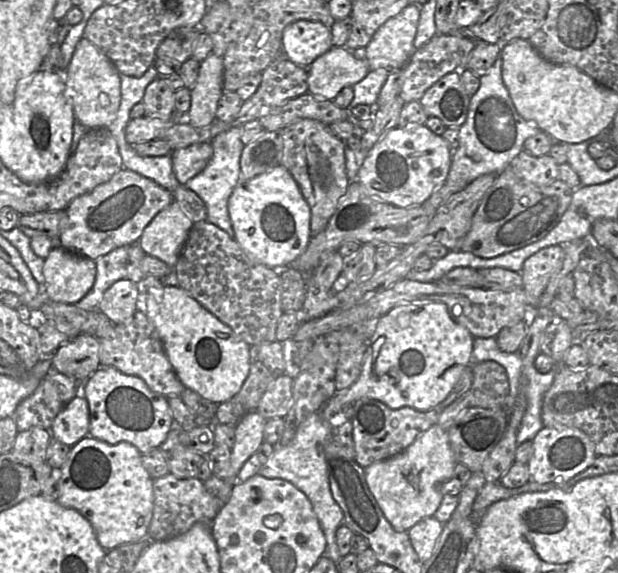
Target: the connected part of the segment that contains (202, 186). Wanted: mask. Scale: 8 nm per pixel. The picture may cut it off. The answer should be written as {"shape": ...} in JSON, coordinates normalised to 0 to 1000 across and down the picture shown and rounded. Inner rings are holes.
{"shape":[[[382,220],[345,239],[340,244],[345,271],[335,290],[299,321],[330,351],[335,384],[362,401],[377,419],[380,419],[380,408],[369,370],[369,349],[387,314],[388,274],[395,255],[390,234],[392,222]]]}

